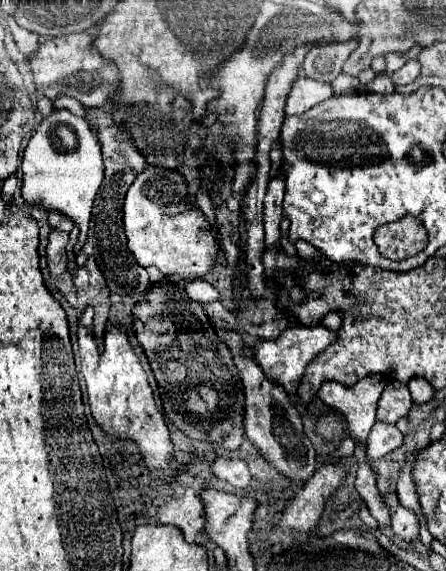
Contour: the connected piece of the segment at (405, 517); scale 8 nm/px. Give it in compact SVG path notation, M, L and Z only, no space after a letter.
M385 493L383 501L391 511L391 529L393 529L393 533L407 543L417 541L419 539L419 519L417 519L417 515L411 509L405 509L399 503L397 493Z

